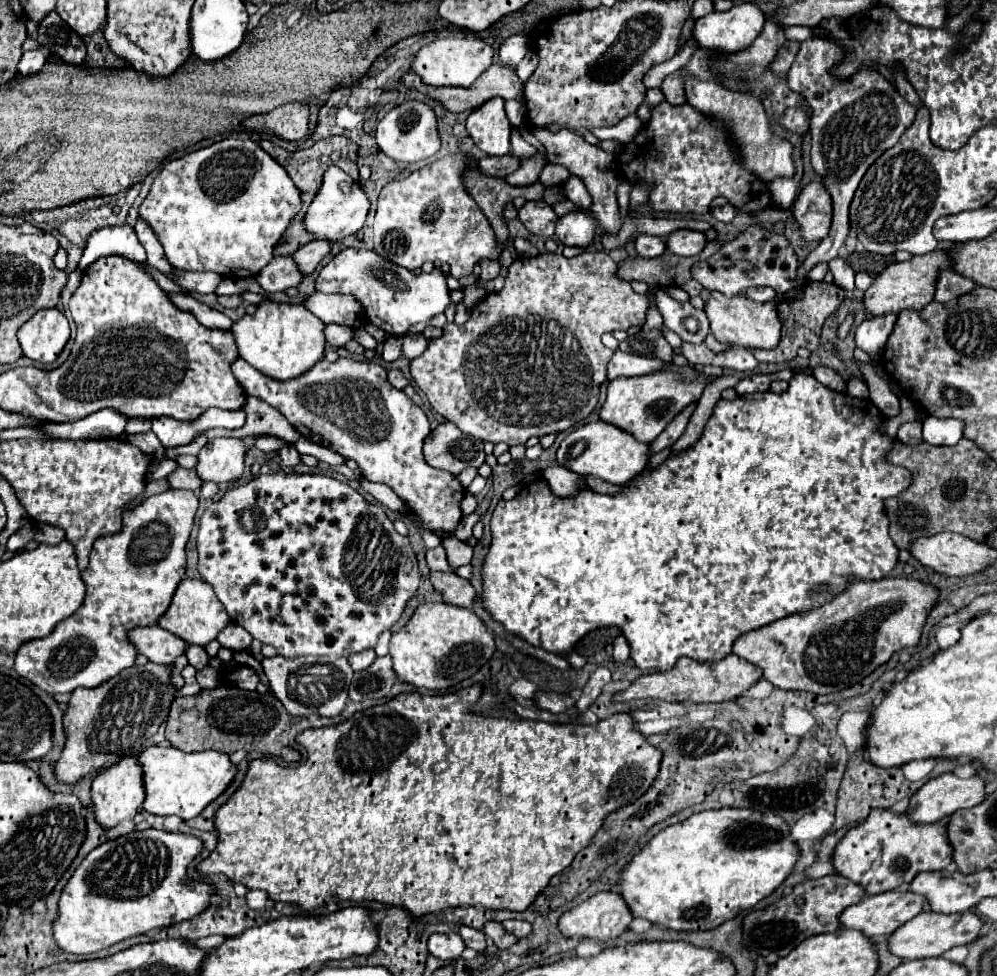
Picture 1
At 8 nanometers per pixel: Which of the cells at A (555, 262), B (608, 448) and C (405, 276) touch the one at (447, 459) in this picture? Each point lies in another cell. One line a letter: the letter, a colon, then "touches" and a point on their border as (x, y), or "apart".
A: touches (465, 433)
B: apart
C: apart

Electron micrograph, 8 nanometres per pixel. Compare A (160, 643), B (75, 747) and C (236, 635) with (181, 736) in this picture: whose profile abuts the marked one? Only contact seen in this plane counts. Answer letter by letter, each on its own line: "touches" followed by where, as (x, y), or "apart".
A: apart
B: touches (169, 709)
C: apart

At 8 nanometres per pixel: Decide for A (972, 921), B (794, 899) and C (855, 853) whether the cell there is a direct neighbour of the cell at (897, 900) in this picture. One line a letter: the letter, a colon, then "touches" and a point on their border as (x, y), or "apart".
A: touches (907, 921)
B: touches (847, 908)
C: touches (887, 891)

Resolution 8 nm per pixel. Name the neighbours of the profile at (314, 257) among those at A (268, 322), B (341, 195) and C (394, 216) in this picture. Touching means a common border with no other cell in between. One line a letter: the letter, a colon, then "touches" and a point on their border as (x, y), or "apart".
A: apart
B: touches (324, 239)
C: apart

